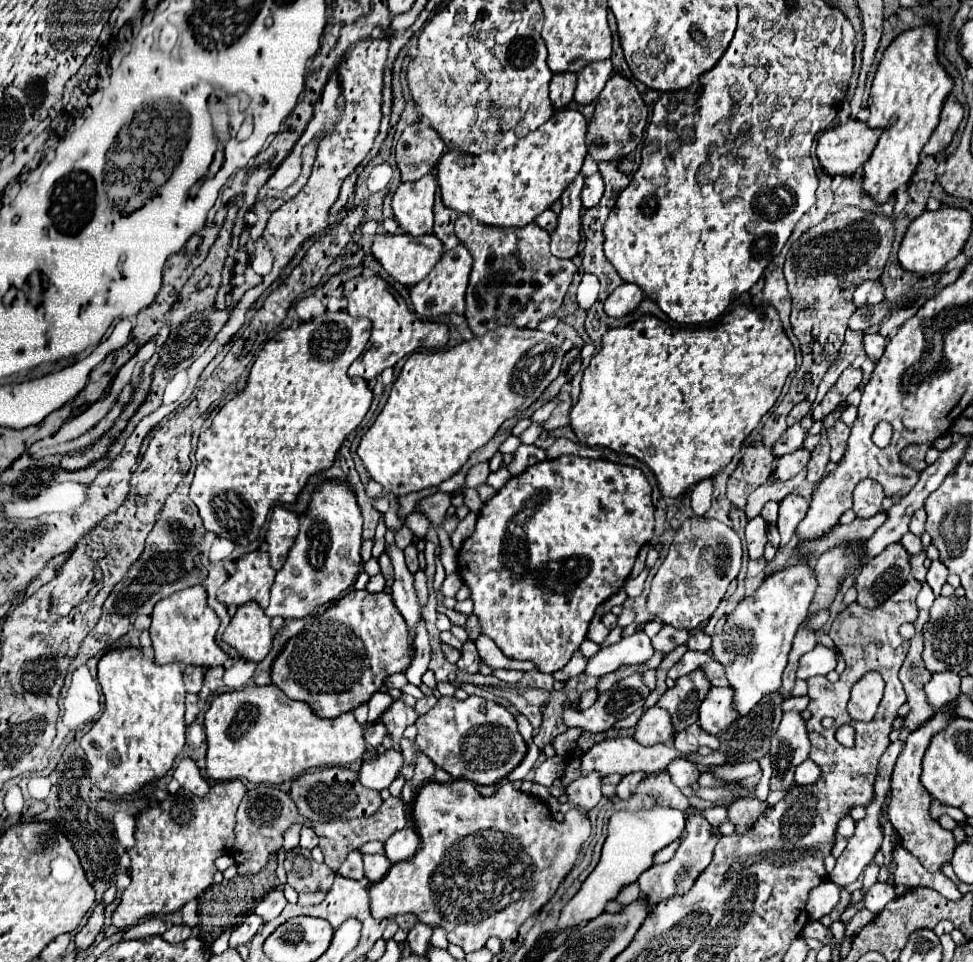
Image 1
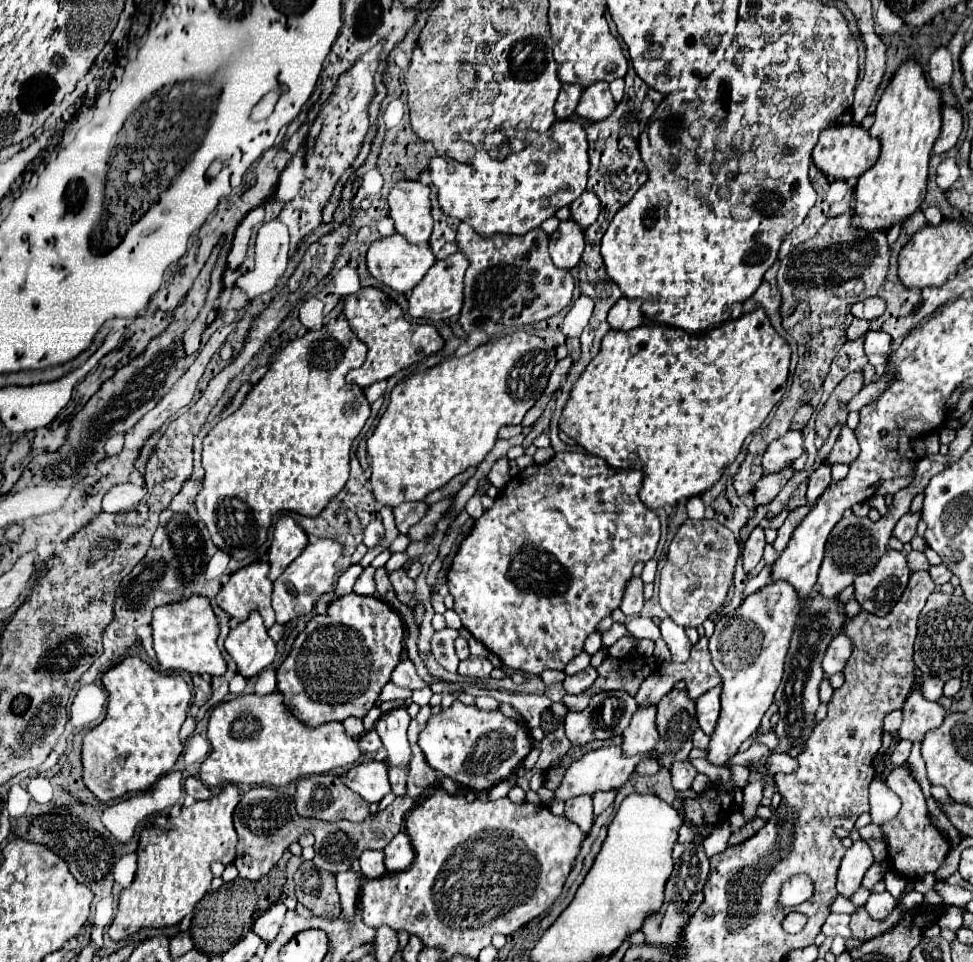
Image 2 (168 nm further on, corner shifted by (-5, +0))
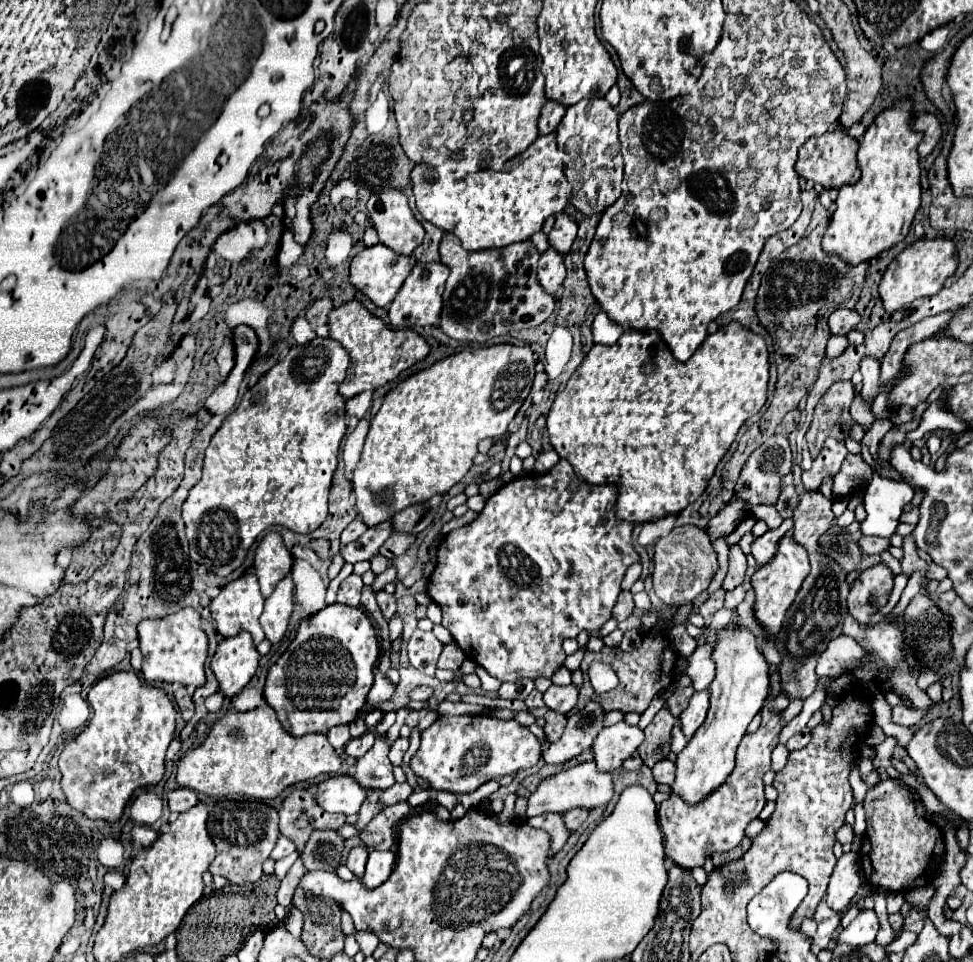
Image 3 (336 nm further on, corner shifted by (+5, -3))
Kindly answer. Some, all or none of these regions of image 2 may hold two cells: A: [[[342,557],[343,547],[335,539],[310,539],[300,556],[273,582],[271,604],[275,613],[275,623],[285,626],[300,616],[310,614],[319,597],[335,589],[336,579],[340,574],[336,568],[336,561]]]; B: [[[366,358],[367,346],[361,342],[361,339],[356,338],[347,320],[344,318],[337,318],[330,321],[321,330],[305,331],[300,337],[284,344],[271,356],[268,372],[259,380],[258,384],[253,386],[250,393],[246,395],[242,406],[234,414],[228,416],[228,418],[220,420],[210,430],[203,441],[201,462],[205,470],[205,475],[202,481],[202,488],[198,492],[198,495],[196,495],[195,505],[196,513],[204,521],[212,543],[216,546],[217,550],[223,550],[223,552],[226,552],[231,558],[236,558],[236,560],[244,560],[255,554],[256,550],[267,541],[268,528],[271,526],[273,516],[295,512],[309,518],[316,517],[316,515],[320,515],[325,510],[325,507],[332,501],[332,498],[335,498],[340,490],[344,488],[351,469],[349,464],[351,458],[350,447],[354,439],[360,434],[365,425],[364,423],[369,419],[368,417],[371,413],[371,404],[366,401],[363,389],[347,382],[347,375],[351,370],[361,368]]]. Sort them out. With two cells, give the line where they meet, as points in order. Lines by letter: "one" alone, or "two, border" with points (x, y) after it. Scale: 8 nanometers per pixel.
A: one
B: one

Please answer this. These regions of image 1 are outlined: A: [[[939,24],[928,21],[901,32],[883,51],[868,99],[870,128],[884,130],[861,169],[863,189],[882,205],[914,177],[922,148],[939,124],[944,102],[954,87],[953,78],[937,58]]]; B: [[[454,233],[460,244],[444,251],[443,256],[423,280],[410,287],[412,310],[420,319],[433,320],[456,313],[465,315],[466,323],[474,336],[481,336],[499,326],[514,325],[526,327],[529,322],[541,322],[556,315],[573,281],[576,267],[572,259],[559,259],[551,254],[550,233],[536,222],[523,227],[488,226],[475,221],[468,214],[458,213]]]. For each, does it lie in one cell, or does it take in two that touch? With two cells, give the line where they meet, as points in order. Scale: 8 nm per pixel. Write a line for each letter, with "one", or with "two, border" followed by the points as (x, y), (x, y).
A: one
B: two, border (460, 243), (466, 247), (472, 258), (465, 290), (464, 313)

